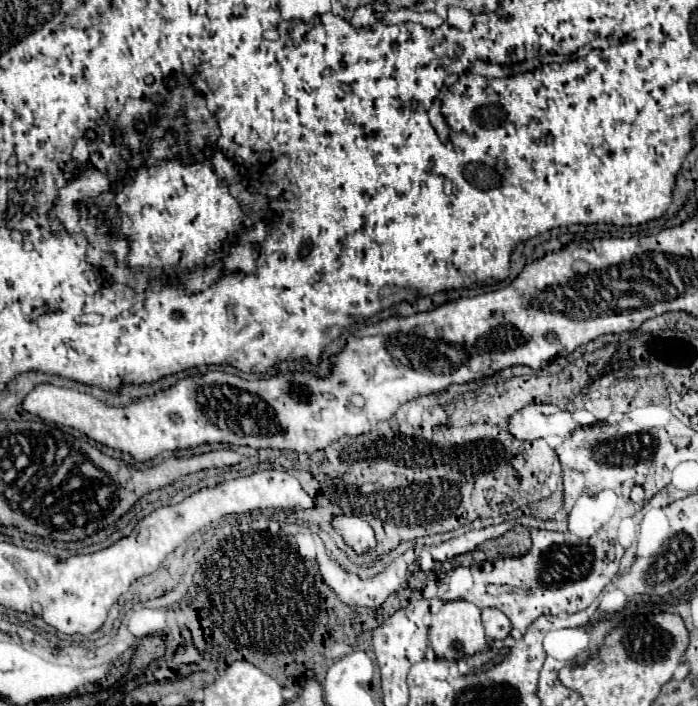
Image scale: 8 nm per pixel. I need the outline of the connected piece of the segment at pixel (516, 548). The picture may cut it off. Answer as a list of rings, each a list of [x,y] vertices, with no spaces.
[[[521,525],[509,529],[505,535],[497,537],[497,539],[491,539],[489,543],[485,543],[485,551],[491,555],[491,553],[497,553],[497,555],[505,555],[505,557],[517,557],[517,555],[523,555],[527,553],[531,547],[531,537],[529,537],[529,531]]]

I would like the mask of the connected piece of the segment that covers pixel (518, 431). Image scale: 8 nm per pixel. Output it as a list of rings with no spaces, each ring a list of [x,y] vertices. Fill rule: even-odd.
[[[529,403],[507,419],[507,431],[521,441],[531,441],[549,435],[567,435],[579,425],[571,415],[555,405]]]

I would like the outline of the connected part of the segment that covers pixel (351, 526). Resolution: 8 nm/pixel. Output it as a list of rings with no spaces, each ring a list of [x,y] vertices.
[[[335,517],[333,525],[343,535],[347,545],[351,545],[357,553],[363,553],[375,547],[375,535],[367,521],[359,517]]]

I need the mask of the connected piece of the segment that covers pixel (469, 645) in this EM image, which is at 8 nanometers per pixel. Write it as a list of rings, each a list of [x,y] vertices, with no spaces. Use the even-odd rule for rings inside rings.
[[[461,599],[445,601],[441,609],[433,613],[433,621],[429,627],[429,641],[437,657],[445,657],[445,659],[461,659],[465,655],[473,655],[473,653],[487,649],[487,639],[485,639],[485,631],[481,625],[479,607],[469,601],[461,601]]]

